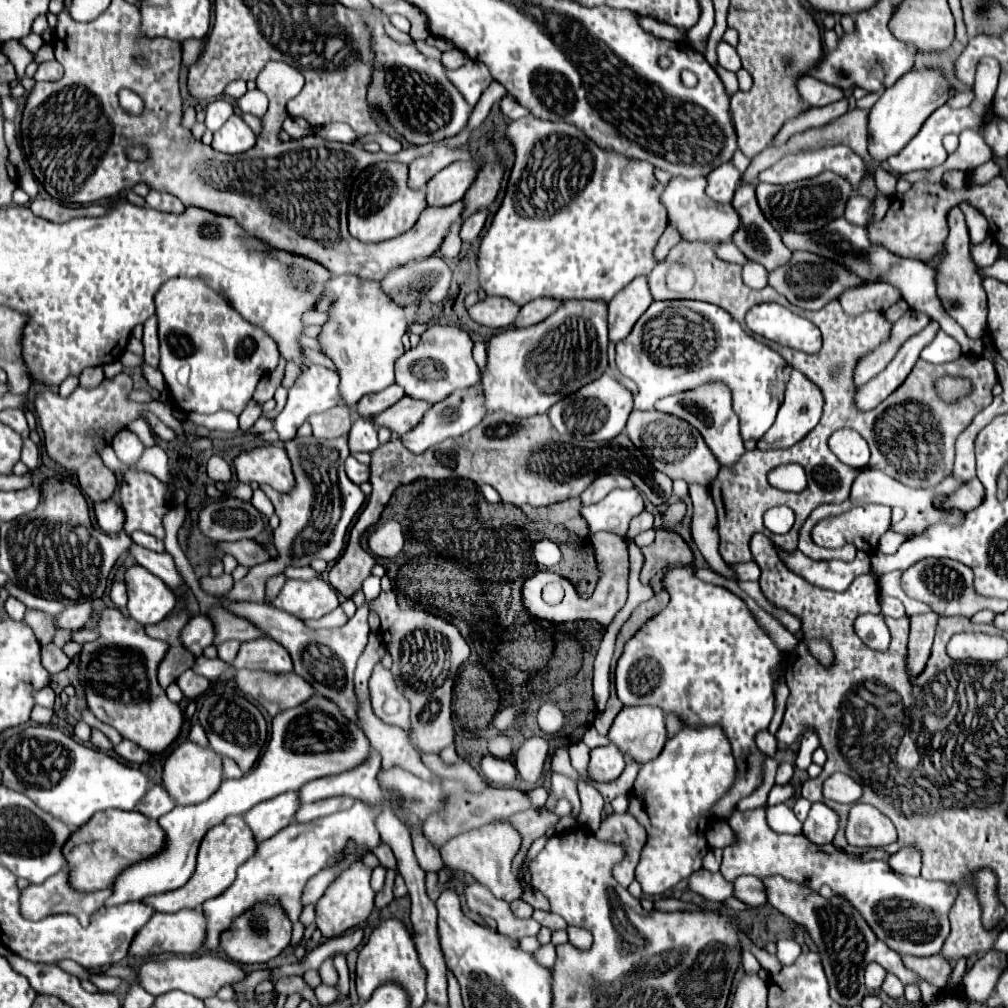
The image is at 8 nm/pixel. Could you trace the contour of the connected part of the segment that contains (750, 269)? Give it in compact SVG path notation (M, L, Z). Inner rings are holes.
M749 262L749 264L743 266L743 282L749 288L763 288L763 286L767 286L767 274L769 272L761 264Z

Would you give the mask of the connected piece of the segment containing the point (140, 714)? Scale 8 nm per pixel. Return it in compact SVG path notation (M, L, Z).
M103 608L95 616L99 638L85 642L77 658L77 680L83 686L87 708L123 738L147 752L163 752L181 732L183 714L159 686L157 668L167 654L167 642L149 638L141 624L123 616L119 608Z

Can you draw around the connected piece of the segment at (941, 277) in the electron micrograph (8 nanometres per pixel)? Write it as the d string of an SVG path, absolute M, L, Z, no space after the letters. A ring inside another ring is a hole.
M953 208L949 214L949 236L943 248L943 256L937 266L937 296L945 308L945 312L965 330L969 338L981 338L987 332L987 298L983 290L983 278L979 268L971 258L971 244L969 244L969 230L959 208Z

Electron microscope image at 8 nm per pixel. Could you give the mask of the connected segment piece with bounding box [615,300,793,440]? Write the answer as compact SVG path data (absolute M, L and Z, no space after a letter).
M697 300L653 302L647 312L637 320L631 334L617 344L615 366L623 376L631 378L637 384L637 396L633 406L635 410L651 410L657 400L697 388L699 384L705 384L709 380L725 382L731 388L733 410L741 420L741 436L745 440L759 440L771 428L771 424L775 422L775 414L784 400L785 384L789 382L789 376L793 372L791 364L779 352L749 336L741 328L741 324L735 322L735 318L731 318L723 308Z

